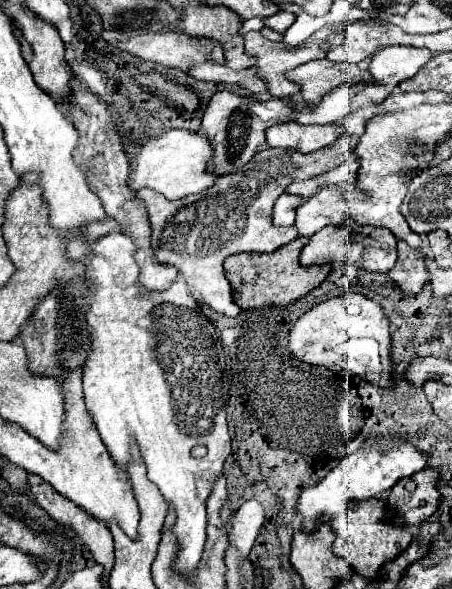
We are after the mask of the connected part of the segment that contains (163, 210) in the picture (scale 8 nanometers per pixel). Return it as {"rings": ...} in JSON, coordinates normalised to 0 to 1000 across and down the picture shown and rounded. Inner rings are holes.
{"rings":[[[303,324],[299,338],[316,338],[316,348],[330,365],[338,409],[356,409],[356,389],[365,389],[365,372],[374,368],[374,355],[383,355],[383,341],[369,341],[347,324]]]}

